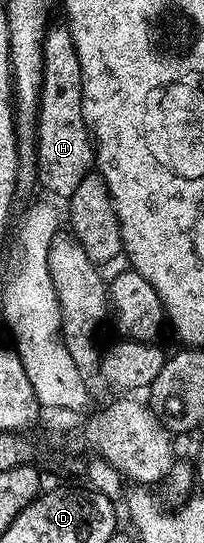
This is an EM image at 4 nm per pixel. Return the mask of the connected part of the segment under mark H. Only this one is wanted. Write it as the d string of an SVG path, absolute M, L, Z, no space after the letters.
M66 26L62 28L51 27L46 33L46 40L42 44L42 93L40 94L40 102L38 103L38 184L46 187L54 196L62 196L68 198L76 190L76 186L80 186L80 178L84 178L94 164L94 146L90 139L90 129L86 127L82 121L82 75L80 74L80 66L78 65L78 55L74 49L74 43L70 37L70 29Z

